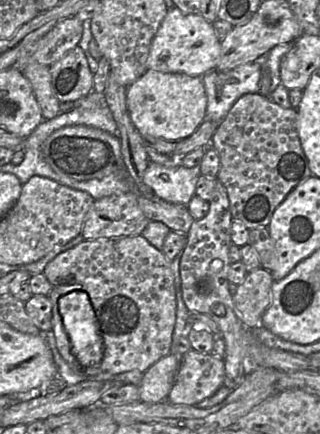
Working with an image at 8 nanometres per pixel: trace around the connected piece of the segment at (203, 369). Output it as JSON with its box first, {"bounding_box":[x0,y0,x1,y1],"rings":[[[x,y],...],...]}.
{"bounding_box":[166,349,224,406],"rings":[[[191,349],[180,357],[175,381],[166,400],[172,405],[196,406],[224,383],[224,360]]]}

